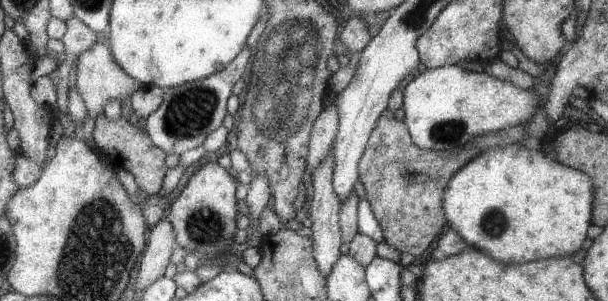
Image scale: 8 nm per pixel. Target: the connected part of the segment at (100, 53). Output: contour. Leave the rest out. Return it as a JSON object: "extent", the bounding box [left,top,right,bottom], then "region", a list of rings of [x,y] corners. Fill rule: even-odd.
{"extent":[75,34,142,119],"region":[[[102,34],[91,49],[77,54],[78,61],[77,67],[75,67],[75,87],[83,100],[87,114],[93,119],[103,112],[103,106],[108,99],[121,101],[127,96],[131,97],[135,93],[135,89],[142,86],[118,67],[112,55],[110,55],[105,34]]]}

